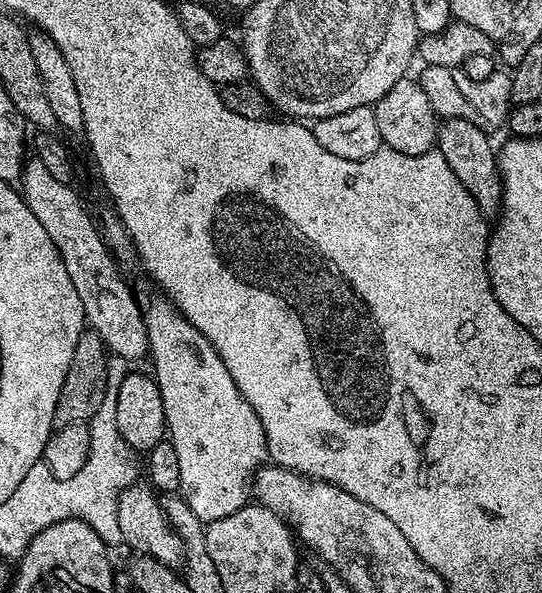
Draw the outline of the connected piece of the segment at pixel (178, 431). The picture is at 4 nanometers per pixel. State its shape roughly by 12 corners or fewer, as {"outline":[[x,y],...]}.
{"outline":[[139,293],[147,355],[199,520],[249,503],[262,422],[212,343]]}

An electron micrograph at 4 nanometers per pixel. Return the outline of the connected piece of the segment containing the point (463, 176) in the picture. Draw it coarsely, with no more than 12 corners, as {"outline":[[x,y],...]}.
{"outline":[[472,118],[436,129],[436,148],[485,217],[504,198],[498,152]]}

